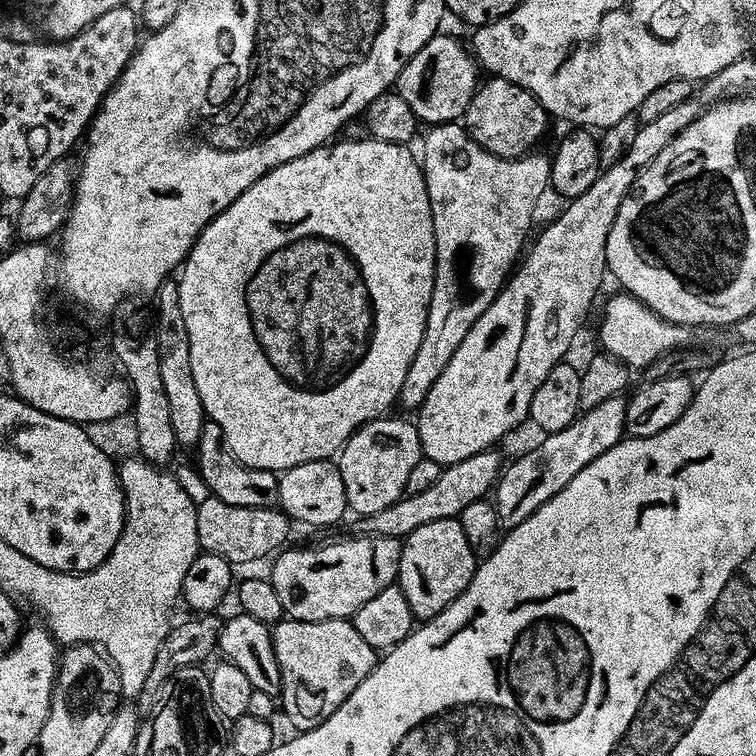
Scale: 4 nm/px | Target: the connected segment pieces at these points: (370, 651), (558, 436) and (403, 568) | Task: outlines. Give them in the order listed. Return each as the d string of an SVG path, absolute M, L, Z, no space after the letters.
M281 618L276 624L271 625L270 631L272 634L272 645L274 646L274 658L278 658L278 670L282 674L282 686L280 687L278 700L282 705L282 712L284 708L289 722L300 732L308 732L311 728L324 724L326 718L330 718L334 714L334 710L338 710L342 706L342 702L346 702L350 698L350 694L354 694L354 690L358 690L362 678L370 675L378 659L377 649L372 648L370 642L366 642L366 638L362 638L362 634L358 634L358 630L354 630L351 619L348 618L342 620L294 620Z
M618 395L606 398L606 402L600 402L593 408L585 408L574 422L570 422L570 426L566 426L566 430L547 433L543 437L544 441L537 448L522 453L509 468L507 465L494 485L496 517L501 529L507 530L526 522L526 518L530 518L530 514L534 514L538 510L538 506L550 502L550 498L554 498L554 494L563 492L564 487L570 482L570 478L574 478L574 474L578 474L578 470L586 470L590 466L590 462L594 462L594 458L610 452L615 444L621 443L626 436L624 427L626 426L627 405L627 399L623 395Z
M438 518L438 522L426 522L426 526L418 526L418 530L403 537L396 575L406 602L410 602L413 617L423 622L442 614L442 610L466 590L476 573L477 563L478 557L470 542L466 542L459 519Z

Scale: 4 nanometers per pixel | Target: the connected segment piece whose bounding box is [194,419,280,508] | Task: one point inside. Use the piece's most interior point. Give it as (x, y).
(230, 480)

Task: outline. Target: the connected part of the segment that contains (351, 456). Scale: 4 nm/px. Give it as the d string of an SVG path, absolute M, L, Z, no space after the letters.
M381 418L363 424L338 453L342 482L346 486L348 506L357 517L378 514L405 495L404 487L410 470L422 458L415 423L409 420Z

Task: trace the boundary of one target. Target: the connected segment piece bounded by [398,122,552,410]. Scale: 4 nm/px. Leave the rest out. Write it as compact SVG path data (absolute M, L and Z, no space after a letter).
M460 122L433 124L427 131L424 136L422 167L434 222L436 277L426 314L426 330L422 330L422 342L414 354L414 362L410 362L410 370L406 370L406 378L402 378L402 390L398 397L399 407L412 410L420 409L422 402L426 402L430 386L438 382L438 374L446 370L446 362L454 358L454 350L462 346L462 338L470 334L470 326L474 326L474 322L482 318L490 302L494 302L494 298L512 275L514 265L521 259L529 243L528 231L532 228L536 207L539 206L544 191L549 191L552 179L552 161L547 155L543 156L538 152L539 150L532 150L512 159L495 156L480 148L468 136L465 125Z

